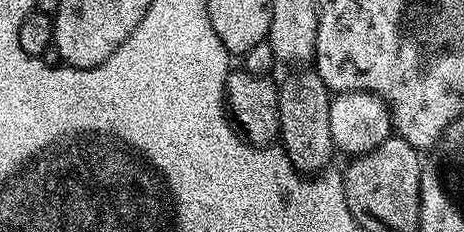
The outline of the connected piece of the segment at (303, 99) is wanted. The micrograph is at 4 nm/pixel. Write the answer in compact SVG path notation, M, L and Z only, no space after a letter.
M299 67L284 79L279 91L279 137L283 149L289 155L293 167L304 175L318 175L328 168L331 156L337 150L333 143L333 131L329 131L329 107L333 96L325 87L321 75L314 68Z

